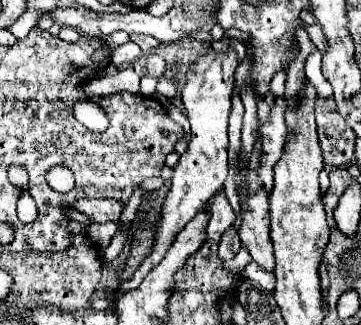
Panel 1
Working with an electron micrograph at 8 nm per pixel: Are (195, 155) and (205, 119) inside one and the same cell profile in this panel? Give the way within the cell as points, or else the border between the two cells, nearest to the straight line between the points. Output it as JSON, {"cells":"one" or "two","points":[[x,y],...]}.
{"cells":"one","points":[[200,141]]}

